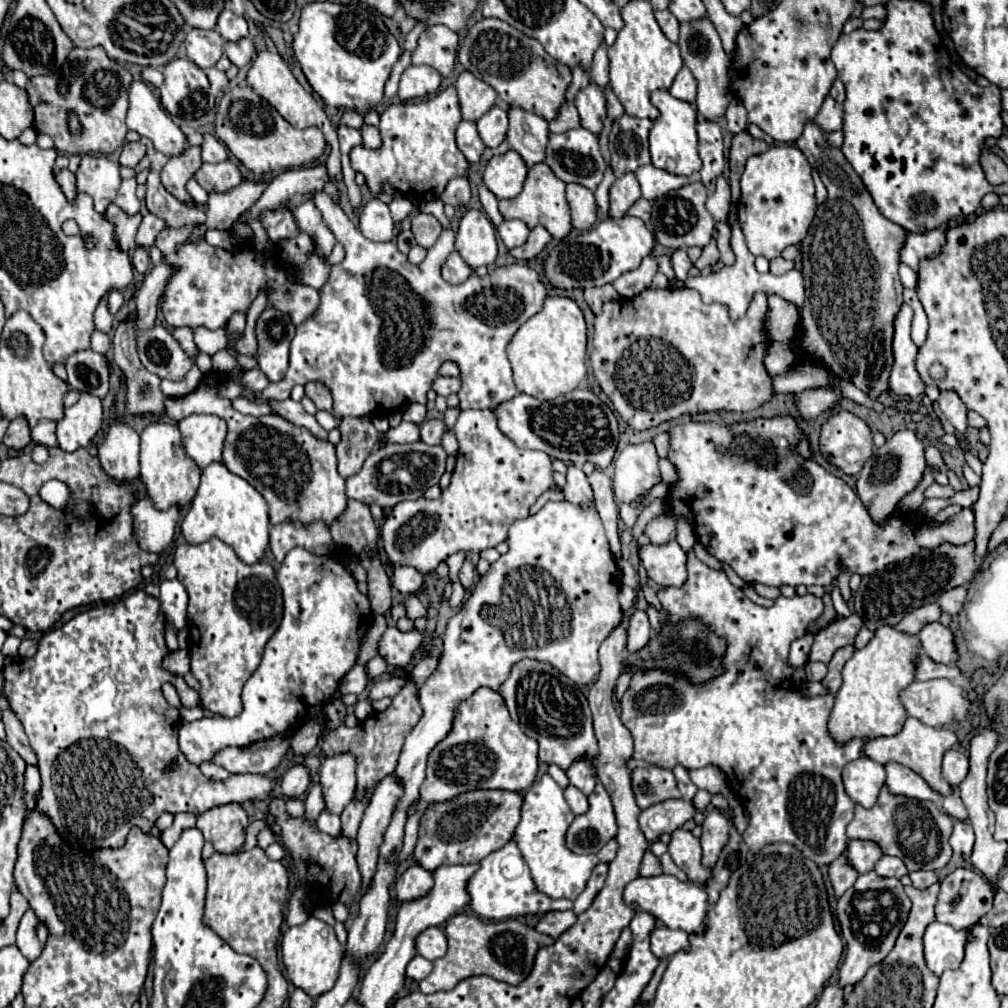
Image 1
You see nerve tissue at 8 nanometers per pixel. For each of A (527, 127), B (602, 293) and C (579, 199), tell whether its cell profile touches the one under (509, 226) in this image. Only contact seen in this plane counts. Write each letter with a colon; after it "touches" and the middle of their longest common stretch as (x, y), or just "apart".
A: apart
B: apart
C: apart

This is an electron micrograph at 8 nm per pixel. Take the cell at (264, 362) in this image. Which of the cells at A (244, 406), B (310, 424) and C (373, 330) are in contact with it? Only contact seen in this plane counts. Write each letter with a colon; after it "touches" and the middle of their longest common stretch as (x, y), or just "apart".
A: apart
B: apart
C: touches (288, 358)

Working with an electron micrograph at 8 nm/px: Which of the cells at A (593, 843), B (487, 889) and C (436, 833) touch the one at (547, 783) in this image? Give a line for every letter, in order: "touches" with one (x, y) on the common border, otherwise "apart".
A: touches (569, 847)
B: touches (533, 879)
C: touches (520, 815)

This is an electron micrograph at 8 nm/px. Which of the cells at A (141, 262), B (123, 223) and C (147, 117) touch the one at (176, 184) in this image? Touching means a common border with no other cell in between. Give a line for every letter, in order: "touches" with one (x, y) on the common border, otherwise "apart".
A: apart
B: apart
C: touches (179, 154)

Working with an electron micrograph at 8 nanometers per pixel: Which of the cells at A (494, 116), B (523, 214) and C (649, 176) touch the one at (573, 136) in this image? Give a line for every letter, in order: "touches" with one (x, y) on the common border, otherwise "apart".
A: apart
B: touches (554, 173)
C: apart

